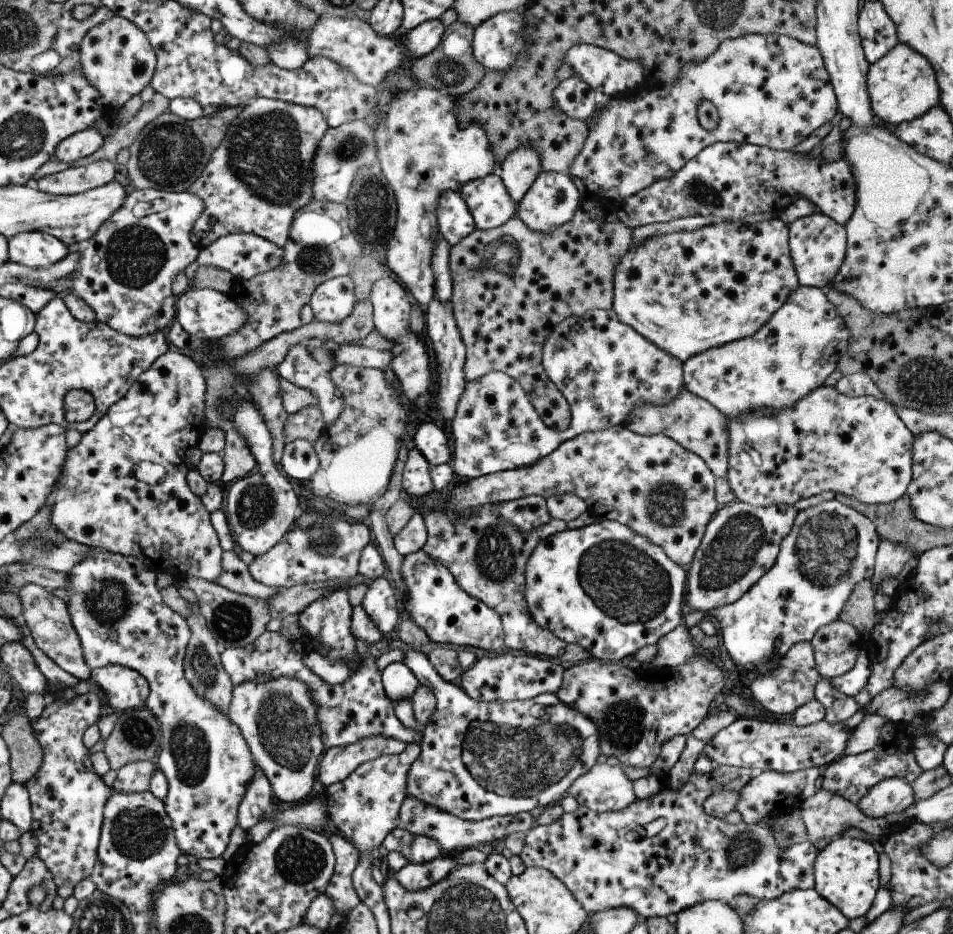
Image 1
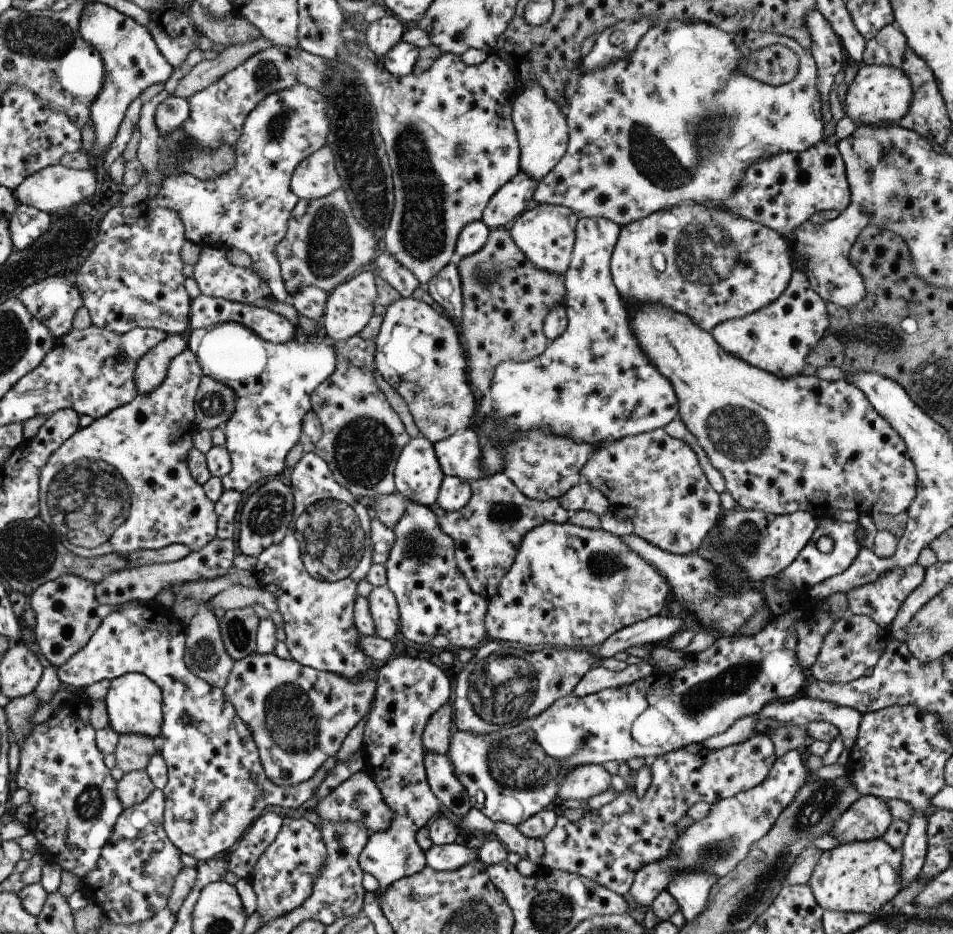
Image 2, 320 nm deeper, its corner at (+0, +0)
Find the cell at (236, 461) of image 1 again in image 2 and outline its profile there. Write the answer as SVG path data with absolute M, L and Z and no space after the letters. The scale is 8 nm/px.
M217 323L206 329L194 329L185 335L186 349L197 357L203 375L220 381L234 391L234 409L224 422L224 447L230 458L229 472L220 478L223 491L247 490L259 478L283 473L286 454L299 440L301 423L310 408L310 394L335 368L336 353L333 347L315 338L299 338L286 343L272 343L259 338L252 330L239 323Z

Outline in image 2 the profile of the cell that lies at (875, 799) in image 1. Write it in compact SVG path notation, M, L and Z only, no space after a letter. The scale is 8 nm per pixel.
M861 795L832 822L828 834L838 844L881 839L891 819L886 800L873 795Z

